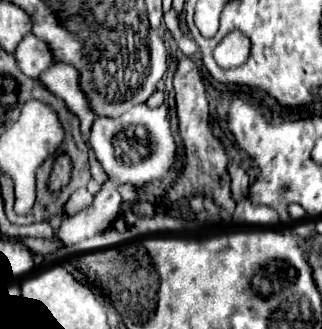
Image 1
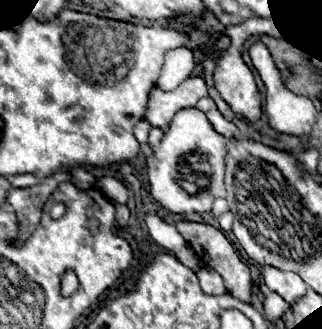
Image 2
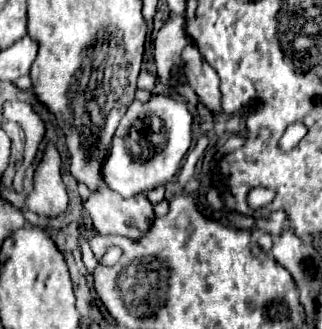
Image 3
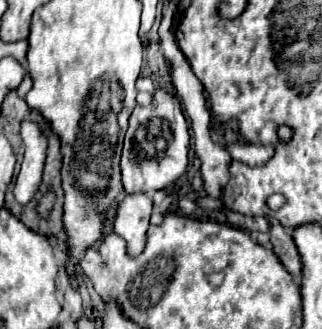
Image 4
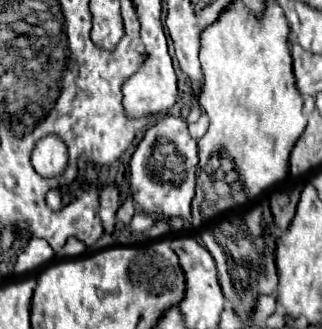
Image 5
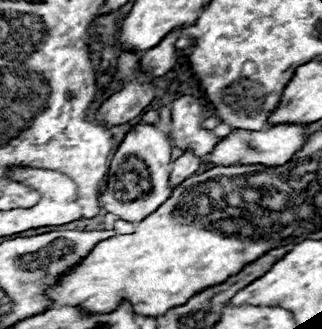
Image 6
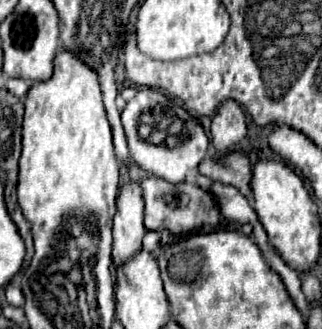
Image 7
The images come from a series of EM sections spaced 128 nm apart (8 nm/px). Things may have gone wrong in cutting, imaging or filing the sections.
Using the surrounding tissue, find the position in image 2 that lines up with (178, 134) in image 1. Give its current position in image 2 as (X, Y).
(178, 205)

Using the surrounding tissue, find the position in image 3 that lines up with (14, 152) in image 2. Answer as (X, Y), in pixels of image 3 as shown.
(265, 269)

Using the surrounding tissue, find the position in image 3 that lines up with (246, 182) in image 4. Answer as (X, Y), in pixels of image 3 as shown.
(245, 178)

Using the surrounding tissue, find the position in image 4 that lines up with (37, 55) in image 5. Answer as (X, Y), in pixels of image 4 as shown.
(296, 31)

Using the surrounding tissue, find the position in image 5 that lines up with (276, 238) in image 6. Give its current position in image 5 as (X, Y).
(271, 230)

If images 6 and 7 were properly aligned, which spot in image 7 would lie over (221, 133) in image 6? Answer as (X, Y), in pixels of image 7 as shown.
(149, 229)

